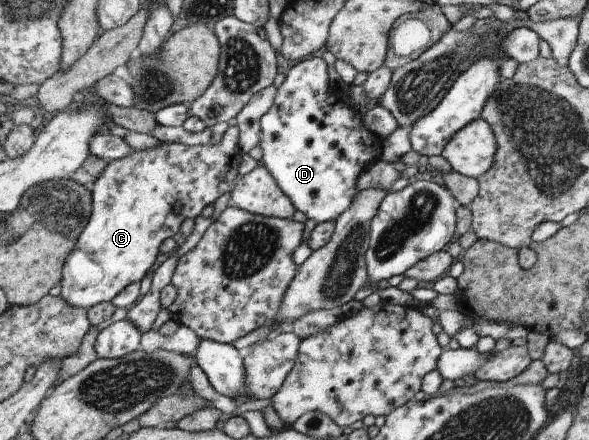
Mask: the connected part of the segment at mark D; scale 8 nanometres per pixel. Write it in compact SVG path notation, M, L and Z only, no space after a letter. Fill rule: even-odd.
M311 57L295 63L285 73L283 82L276 88L272 104L258 121L258 145L262 153L259 163L272 174L276 184L292 200L296 210L316 223L335 221L336 217L352 204L352 199L357 193L355 180L369 163L374 164L380 160L383 141L369 133L362 126L361 120L355 118L346 100L346 90L330 87L325 69L326 64L321 57Z

